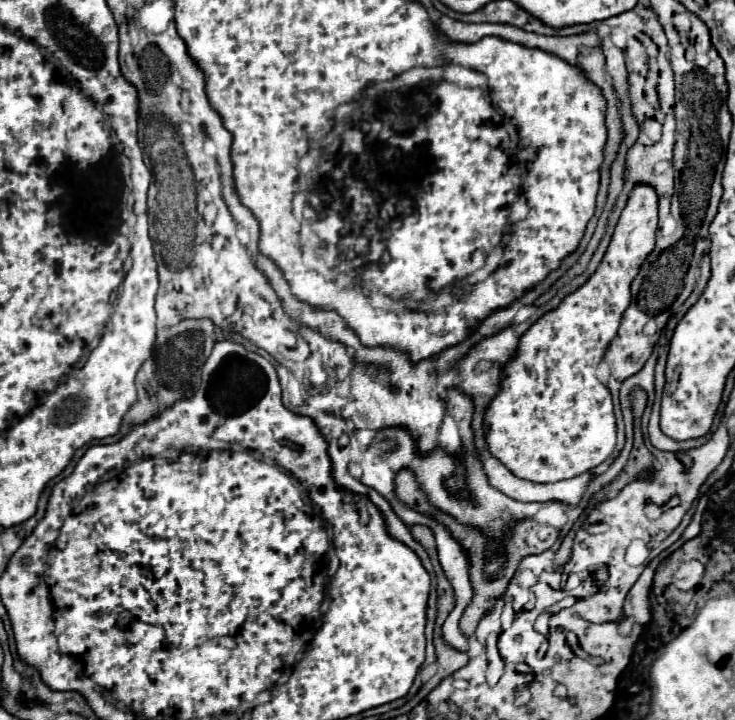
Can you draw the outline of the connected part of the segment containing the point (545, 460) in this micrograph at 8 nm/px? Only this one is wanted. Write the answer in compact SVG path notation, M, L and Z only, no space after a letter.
M637 183L597 271L521 335L517 351L503 367L501 387L485 411L485 441L489 453L519 479L533 483L571 479L613 453L613 401L609 389L597 381L595 369L631 301L631 281L655 247L655 231L657 193L649 183Z

